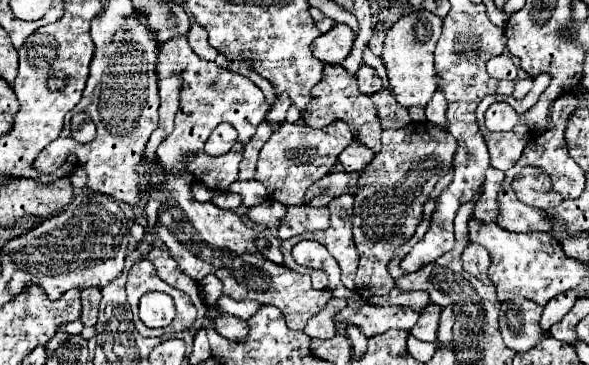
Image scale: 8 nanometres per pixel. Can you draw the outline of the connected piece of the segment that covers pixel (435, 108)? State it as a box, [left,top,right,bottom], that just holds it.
[424,90,446,128]

